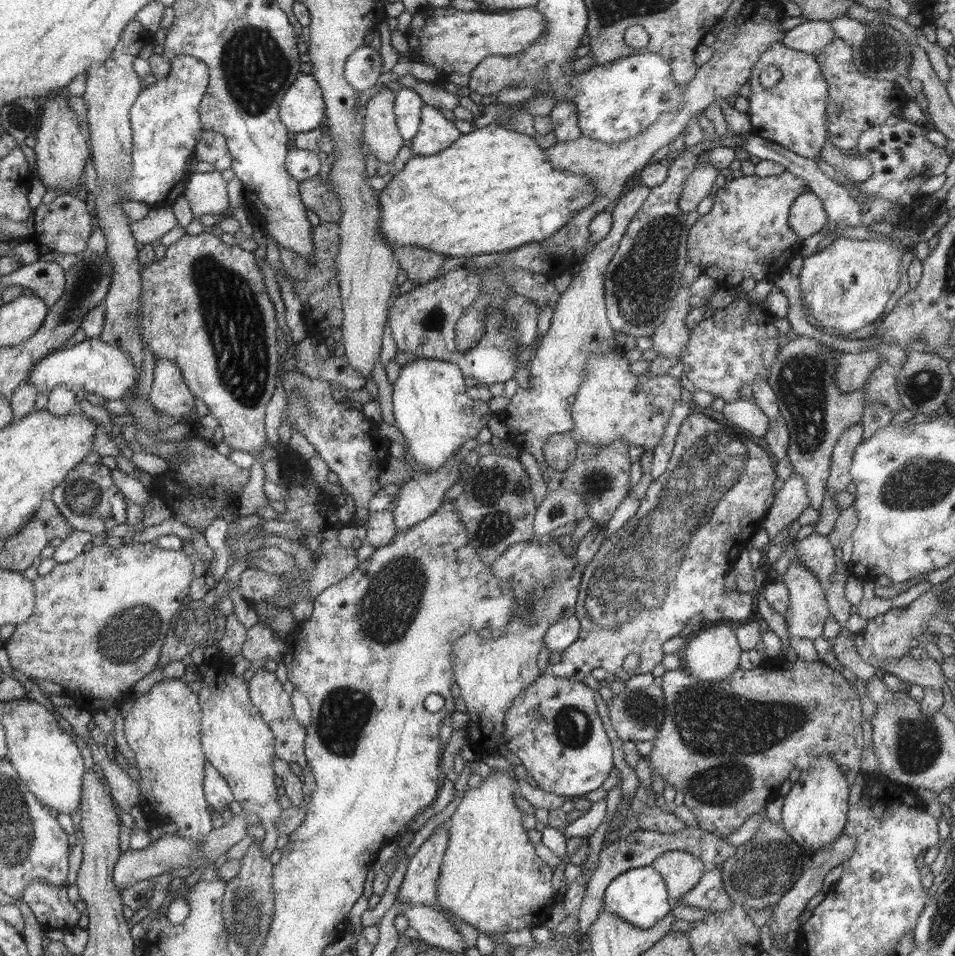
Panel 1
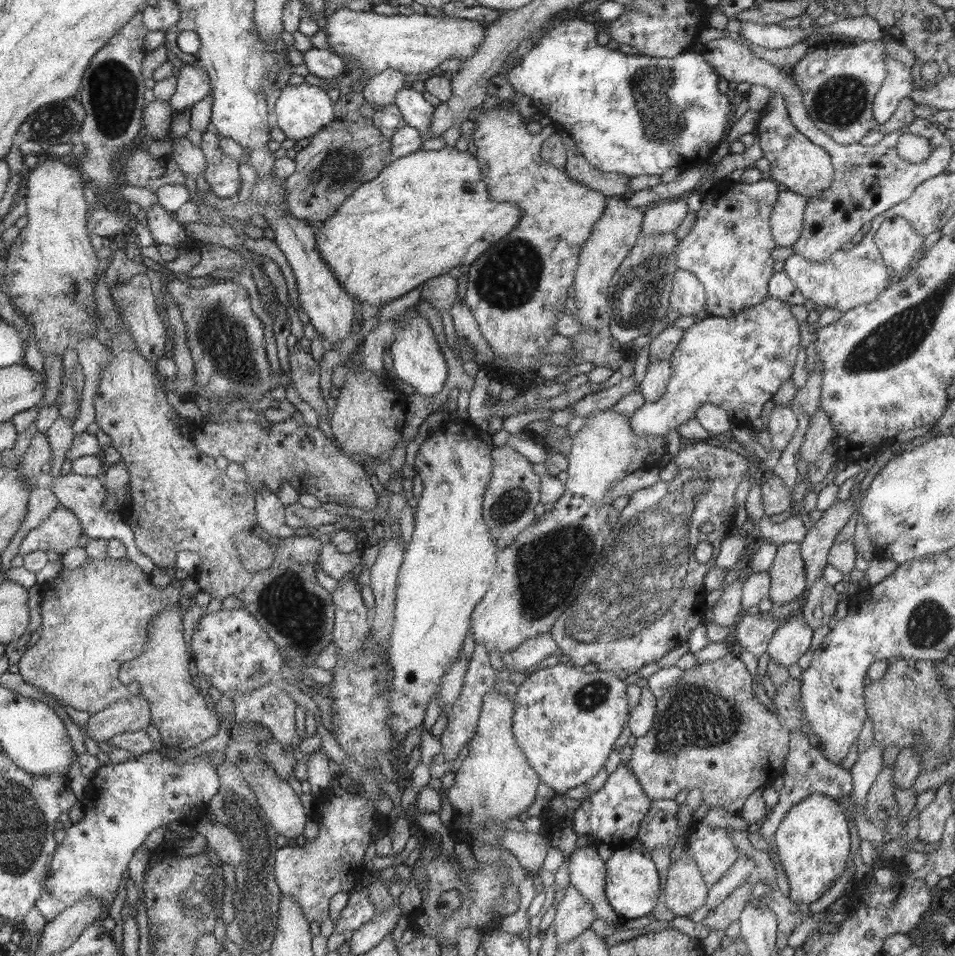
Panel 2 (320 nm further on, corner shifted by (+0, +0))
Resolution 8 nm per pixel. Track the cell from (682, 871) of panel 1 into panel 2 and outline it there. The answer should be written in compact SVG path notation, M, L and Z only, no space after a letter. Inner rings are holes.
M682 853L679 860L669 866L662 901L676 917L688 917L707 904L710 886L703 879L696 861Z

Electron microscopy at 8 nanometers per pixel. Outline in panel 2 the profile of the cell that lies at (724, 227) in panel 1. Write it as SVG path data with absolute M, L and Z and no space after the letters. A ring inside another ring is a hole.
M773 178L759 180L752 184L725 181L715 185L703 196L702 208L696 214L696 222L690 233L680 239L676 248L678 270L691 272L704 287L707 296L706 312L711 315L730 318L745 308L755 307L769 297L768 280L774 272L774 259L770 256L778 247L771 232L770 218L783 187Z

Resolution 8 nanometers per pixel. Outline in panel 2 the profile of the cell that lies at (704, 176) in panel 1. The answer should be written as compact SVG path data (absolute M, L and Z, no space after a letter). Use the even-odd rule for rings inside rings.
M687 197L658 202L645 212L642 234L648 236L653 232L674 232L689 212Z

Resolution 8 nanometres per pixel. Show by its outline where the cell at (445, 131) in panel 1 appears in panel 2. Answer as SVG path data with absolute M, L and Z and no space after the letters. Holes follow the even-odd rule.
M402 88L396 94L396 107L407 126L416 128L422 135L432 130L436 108L423 98L423 94L413 88Z

